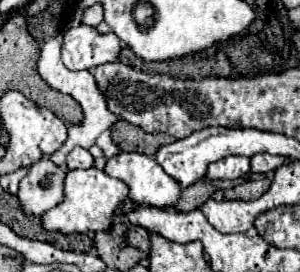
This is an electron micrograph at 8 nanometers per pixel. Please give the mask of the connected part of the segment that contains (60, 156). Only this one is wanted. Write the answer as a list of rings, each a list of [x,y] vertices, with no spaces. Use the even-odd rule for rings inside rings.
[[[60,35],[54,37],[54,39],[50,39],[50,41],[46,41],[46,43],[42,43],[42,51],[40,51],[40,59],[38,59],[38,73],[40,73],[40,77],[42,77],[50,87],[54,87],[54,89],[60,91],[60,93],[72,95],[72,97],[82,105],[82,109],[84,109],[84,119],[82,119],[80,123],[68,127],[68,139],[66,139],[64,147],[50,155],[50,159],[52,159],[56,165],[66,167],[66,155],[68,155],[74,147],[90,149],[90,147],[96,143],[96,137],[98,137],[102,131],[110,129],[110,127],[118,121],[118,117],[108,111],[108,103],[104,101],[104,95],[100,93],[98,85],[96,85],[96,79],[92,77],[90,71],[70,71],[70,69],[66,69],[66,65],[64,65],[62,59],[60,59],[60,45],[62,45],[62,43],[60,43]]]

